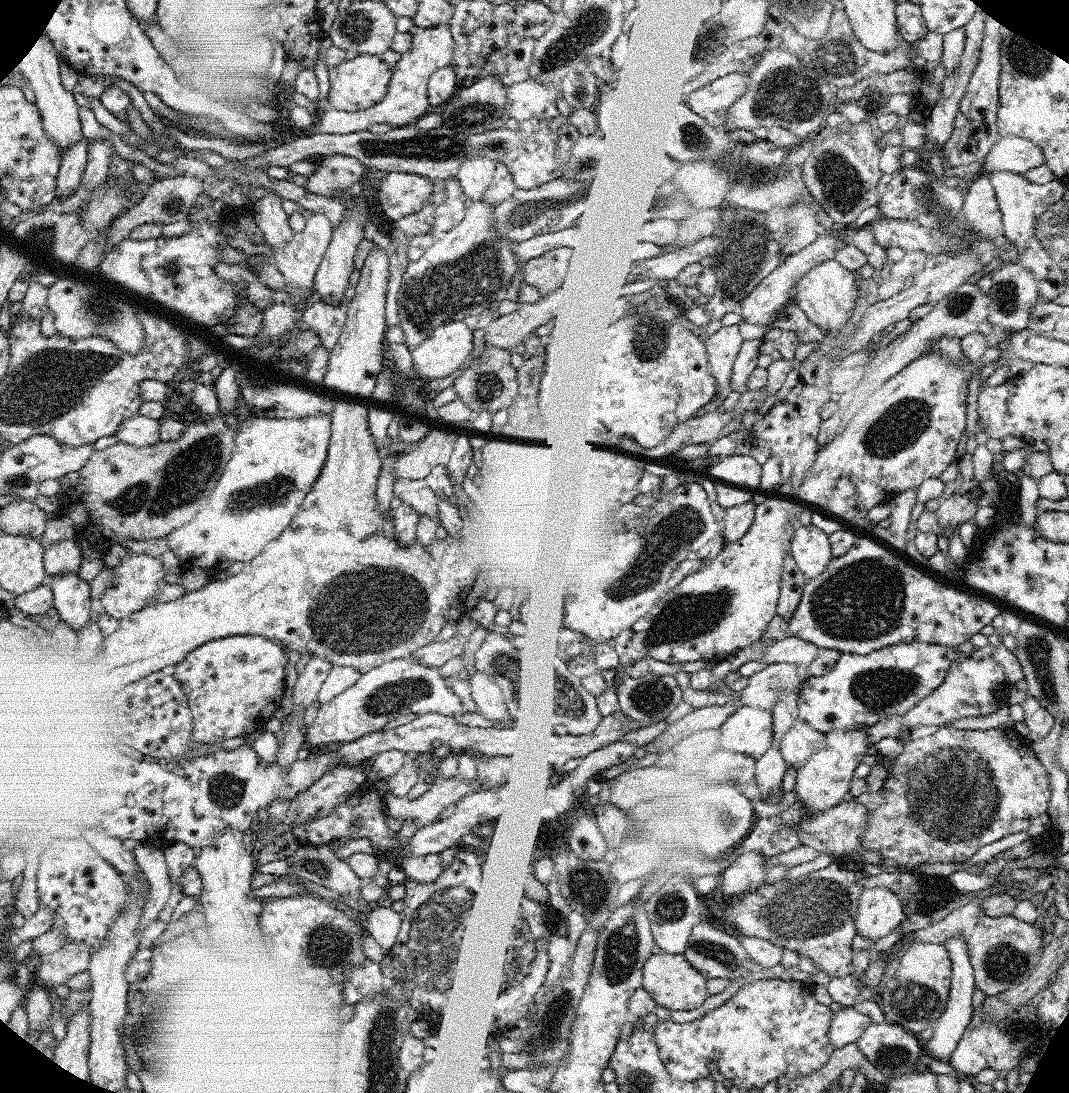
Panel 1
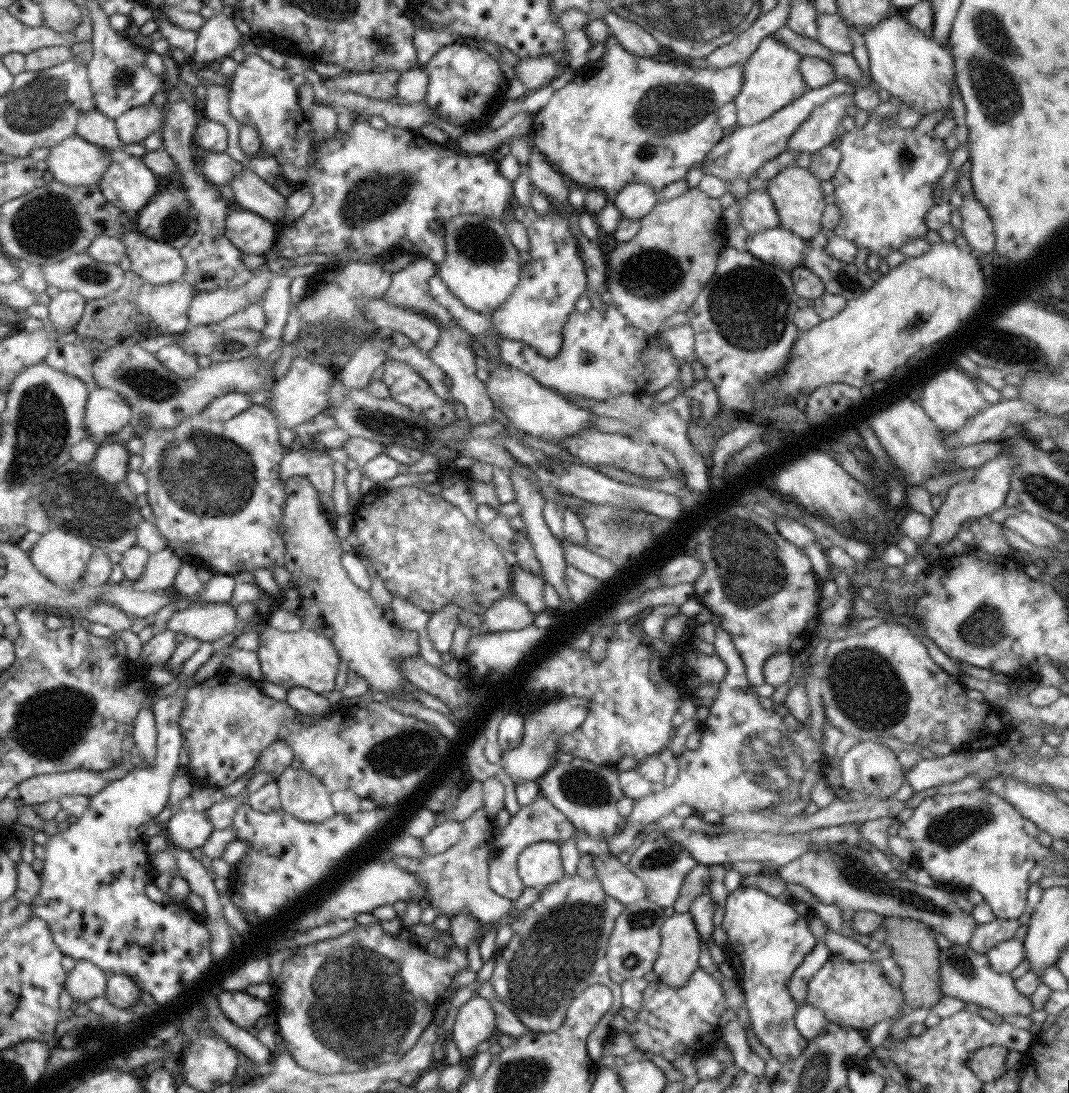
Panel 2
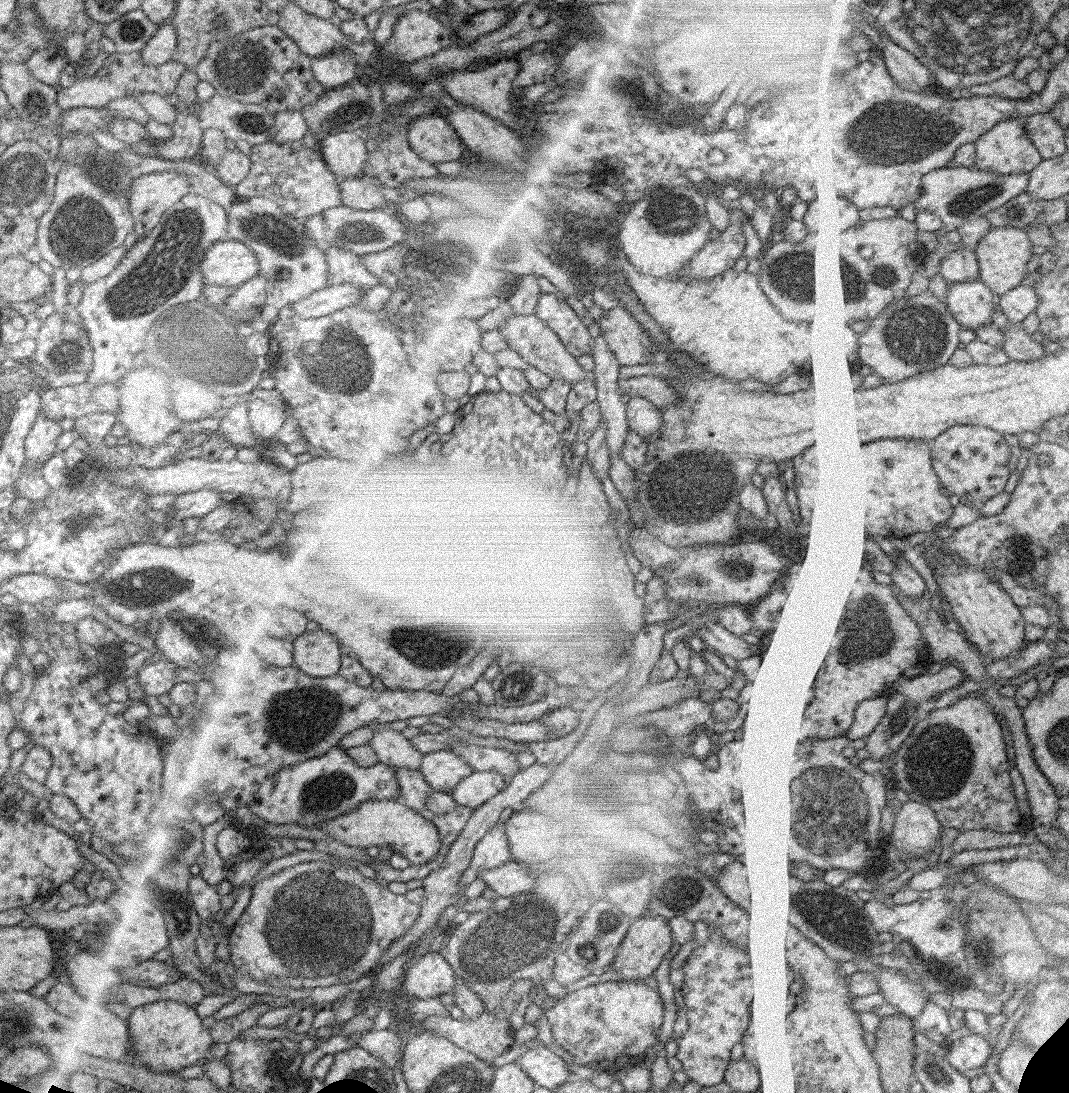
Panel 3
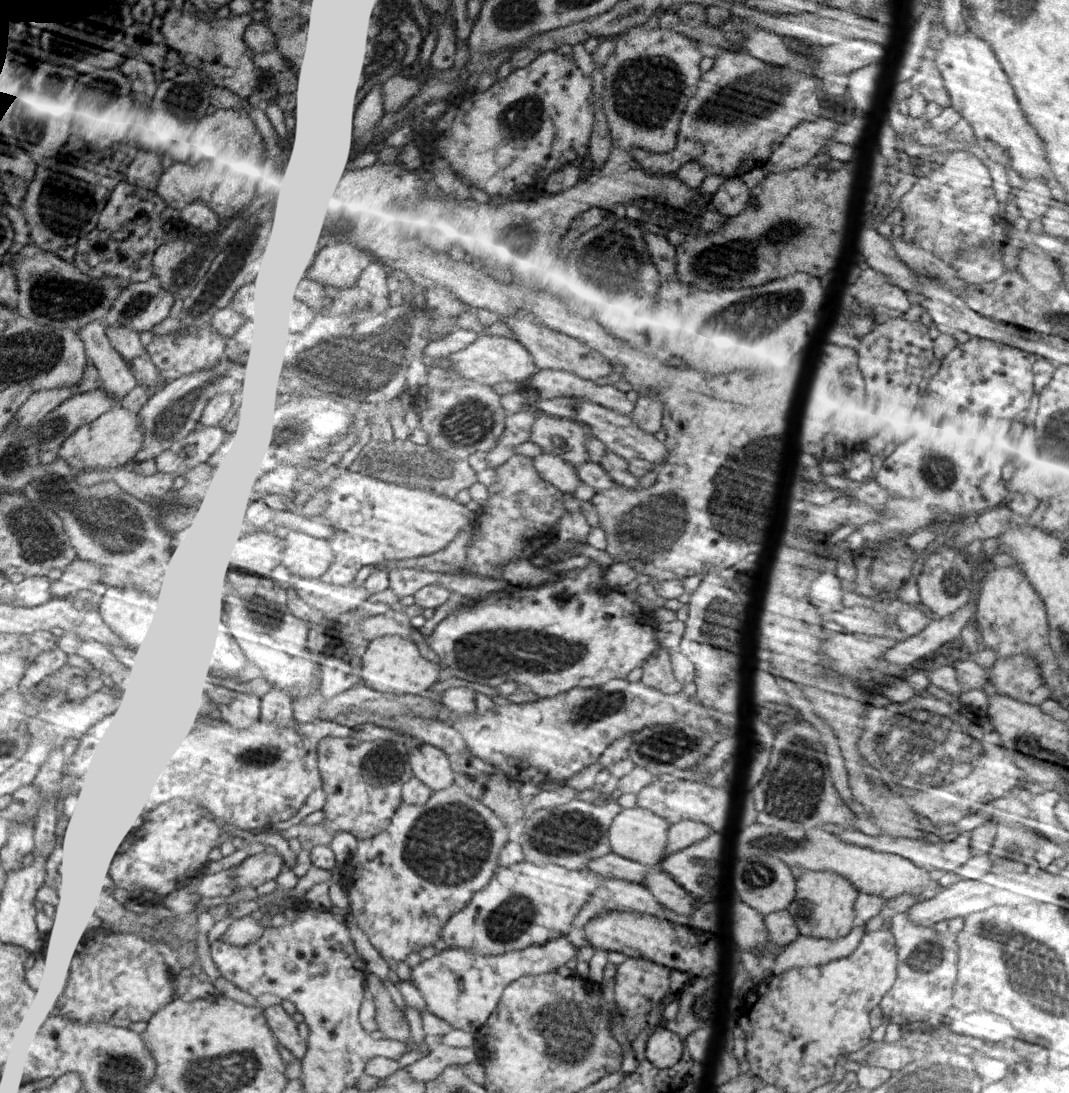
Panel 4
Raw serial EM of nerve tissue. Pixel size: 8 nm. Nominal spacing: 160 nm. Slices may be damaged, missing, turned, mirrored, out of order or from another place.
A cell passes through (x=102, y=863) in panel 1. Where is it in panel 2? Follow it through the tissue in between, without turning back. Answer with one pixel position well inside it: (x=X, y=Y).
(x=953, y=398)

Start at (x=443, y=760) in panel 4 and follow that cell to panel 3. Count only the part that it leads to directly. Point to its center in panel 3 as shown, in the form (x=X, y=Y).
(x=318, y=655)

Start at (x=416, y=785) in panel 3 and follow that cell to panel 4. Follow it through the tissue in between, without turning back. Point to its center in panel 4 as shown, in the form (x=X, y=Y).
(x=618, y=895)

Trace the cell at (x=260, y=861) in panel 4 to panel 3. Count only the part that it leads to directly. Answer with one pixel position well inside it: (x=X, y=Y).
(x=157, y=680)

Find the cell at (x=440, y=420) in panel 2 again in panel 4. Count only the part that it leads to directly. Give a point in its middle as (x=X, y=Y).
(x=616, y=431)

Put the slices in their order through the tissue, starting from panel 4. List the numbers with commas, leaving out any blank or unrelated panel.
4, 1, 3, 2

